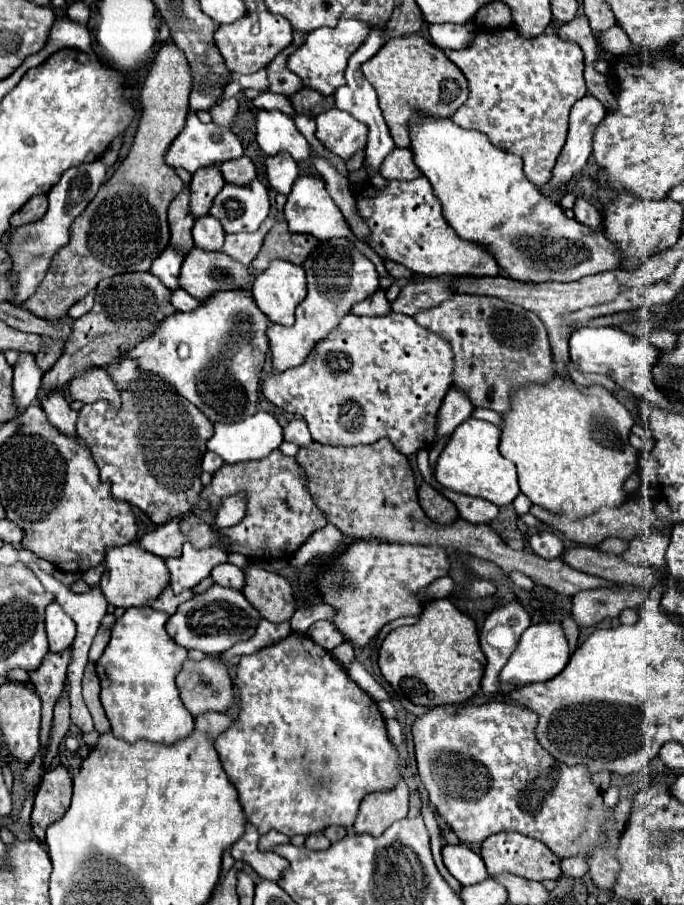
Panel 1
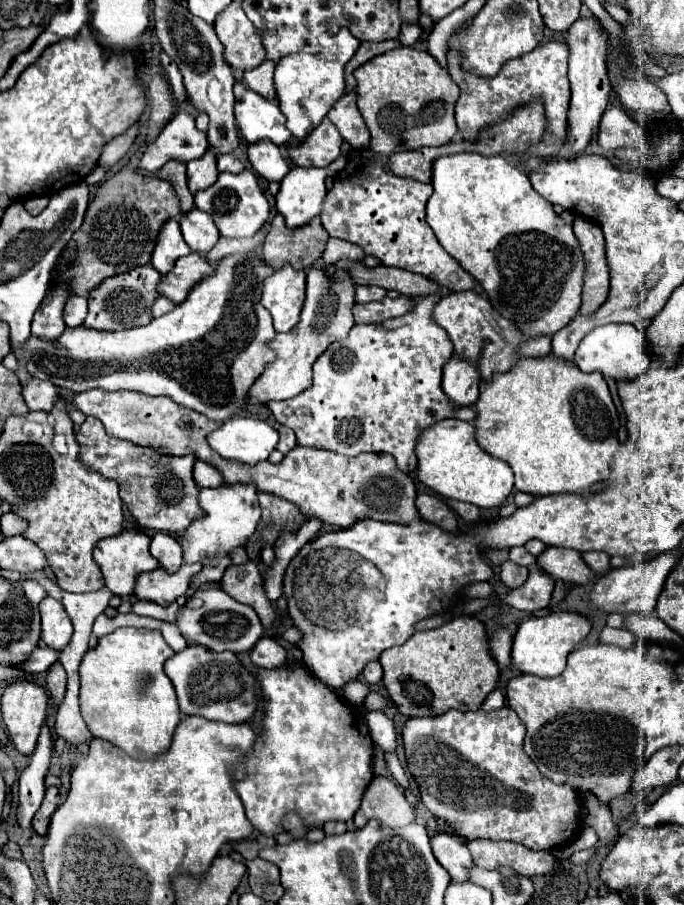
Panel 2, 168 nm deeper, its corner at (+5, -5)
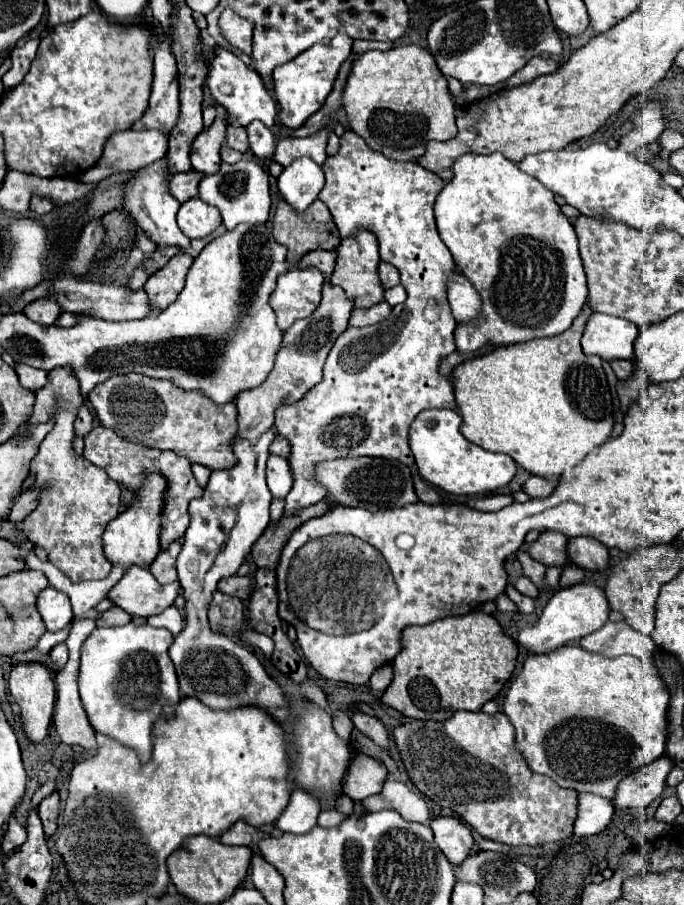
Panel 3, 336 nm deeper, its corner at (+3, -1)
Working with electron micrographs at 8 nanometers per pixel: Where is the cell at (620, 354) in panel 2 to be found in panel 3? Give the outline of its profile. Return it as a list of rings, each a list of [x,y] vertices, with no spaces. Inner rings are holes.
[[[594,312],[582,336],[582,350],[586,356],[600,356],[606,362],[634,360],[636,338],[636,324],[624,318]]]

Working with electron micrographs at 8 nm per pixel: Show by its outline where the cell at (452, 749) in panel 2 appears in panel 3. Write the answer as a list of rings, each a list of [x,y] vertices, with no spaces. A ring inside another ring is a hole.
[[[456,710],[452,718],[444,722],[410,720],[394,728],[394,740],[414,786],[438,806],[456,812],[456,816],[480,836],[510,846],[540,846],[572,836],[578,792],[570,788],[564,790],[550,778],[528,768],[522,752],[516,750],[514,726],[504,712],[484,714]]]

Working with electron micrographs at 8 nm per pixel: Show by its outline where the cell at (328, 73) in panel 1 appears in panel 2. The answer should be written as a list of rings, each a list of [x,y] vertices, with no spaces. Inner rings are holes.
[[[340,28],[340,32],[332,38],[332,46],[320,54],[290,54],[276,64],[274,88],[278,106],[286,116],[286,128],[296,140],[304,140],[344,94],[344,66],[358,50],[358,44],[360,42],[350,34],[348,28]]]

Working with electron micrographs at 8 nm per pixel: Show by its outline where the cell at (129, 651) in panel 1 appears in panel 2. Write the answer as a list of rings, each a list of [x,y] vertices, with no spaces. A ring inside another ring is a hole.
[[[118,628],[112,634],[102,636],[96,648],[86,652],[80,664],[80,710],[94,738],[112,742],[132,758],[154,758],[170,748],[174,730],[180,722],[176,692],[164,672],[164,662],[172,654],[174,650],[166,644],[162,632],[146,628]]]

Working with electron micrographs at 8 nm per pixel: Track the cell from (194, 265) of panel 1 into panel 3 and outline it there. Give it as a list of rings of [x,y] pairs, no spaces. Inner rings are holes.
[[[178,252],[164,268],[154,272],[154,276],[148,278],[144,284],[144,290],[148,292],[148,298],[154,308],[164,310],[168,308],[184,288],[184,278],[188,268],[192,266],[194,258],[186,252]]]

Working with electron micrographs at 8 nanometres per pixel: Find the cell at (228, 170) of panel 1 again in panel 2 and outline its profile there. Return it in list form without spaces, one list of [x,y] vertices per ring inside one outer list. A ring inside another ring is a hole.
[[[232,154],[218,156],[218,170],[220,172],[240,172],[242,168],[244,168],[244,164],[238,158],[234,158]]]

